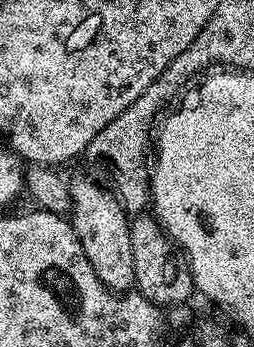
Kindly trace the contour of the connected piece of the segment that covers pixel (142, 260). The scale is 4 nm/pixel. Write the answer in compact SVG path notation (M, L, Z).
M138 214L130 220L130 245L134 283L137 291L141 292L144 298L148 298L153 304L182 306L187 303L185 300L190 295L195 295L192 274L184 263L183 257L176 251L170 237L162 231L161 224L154 219L153 215Z

